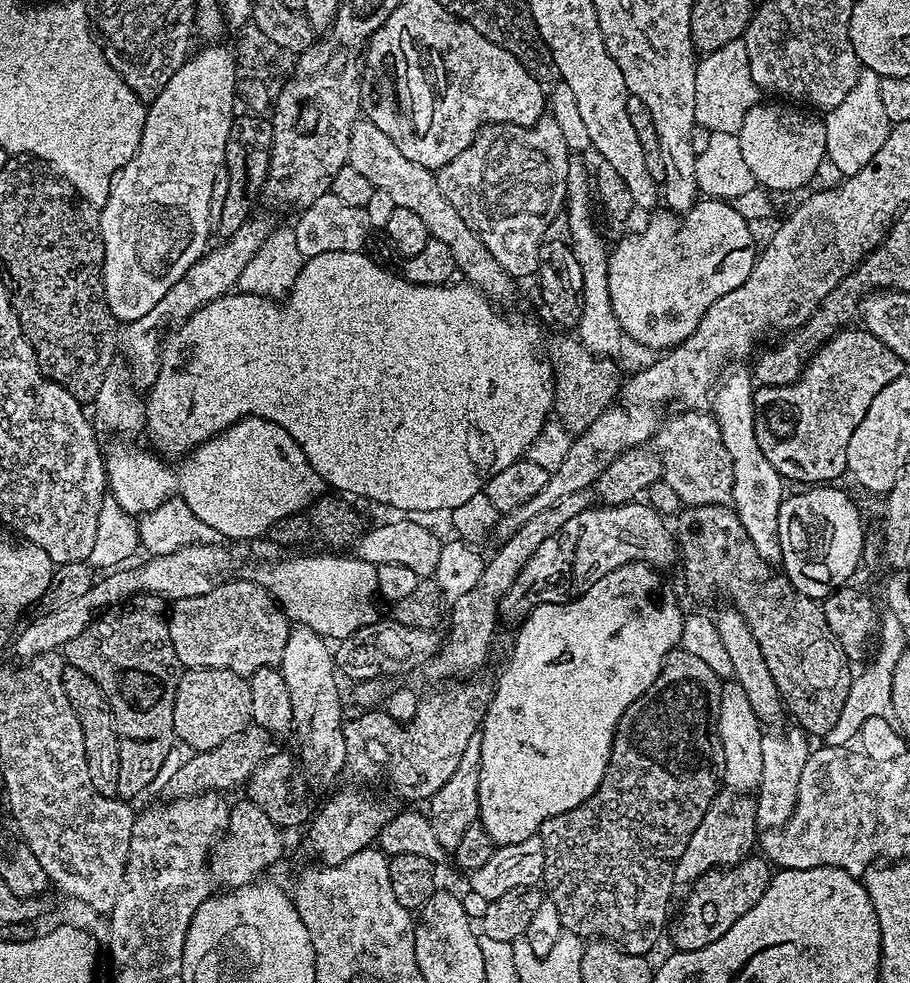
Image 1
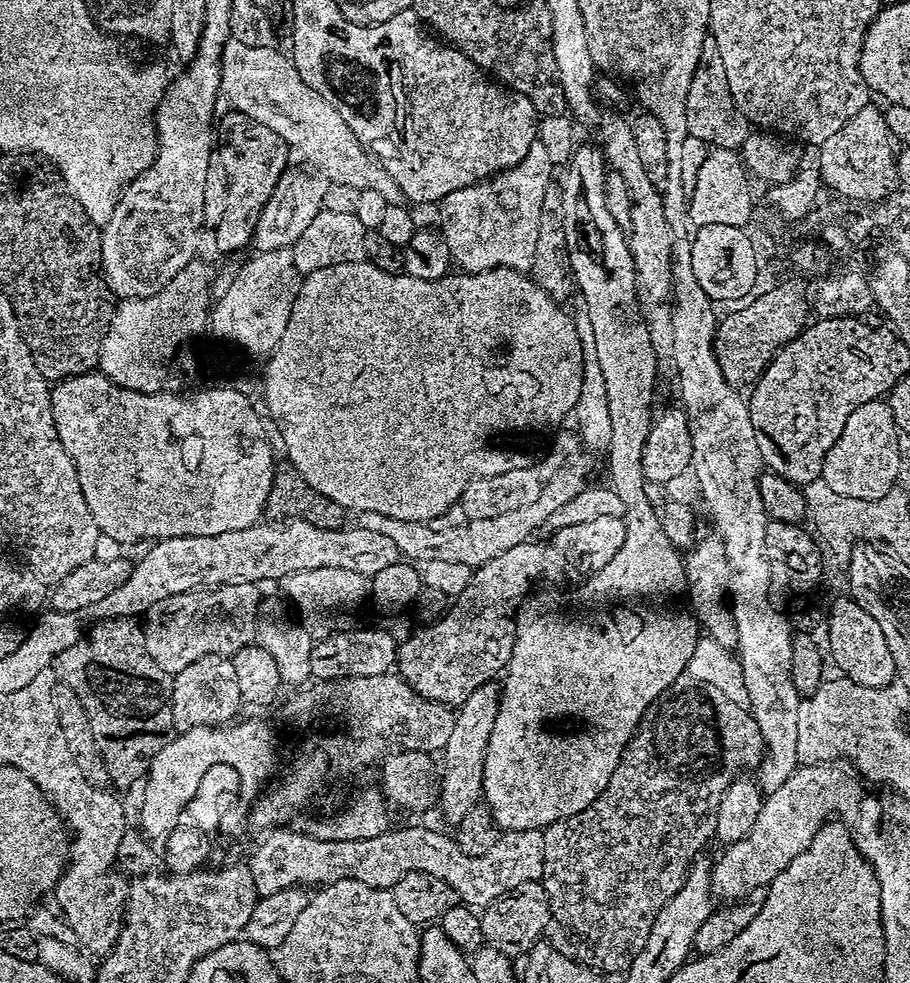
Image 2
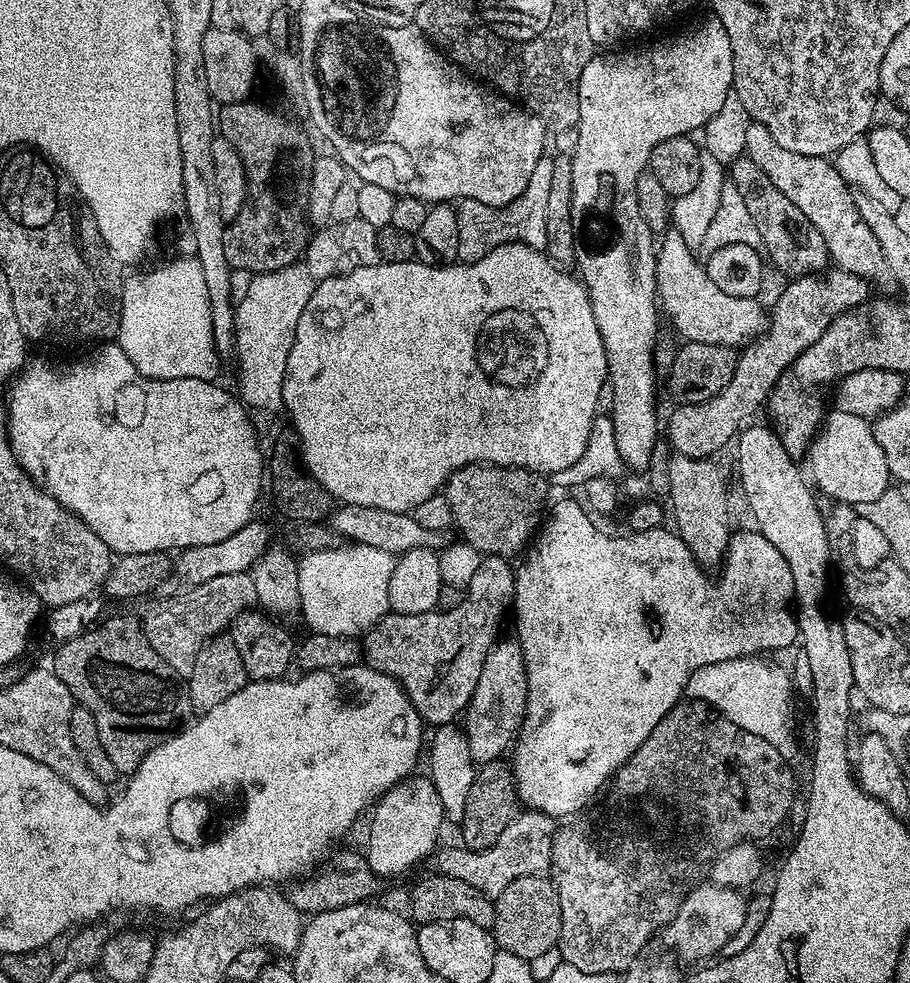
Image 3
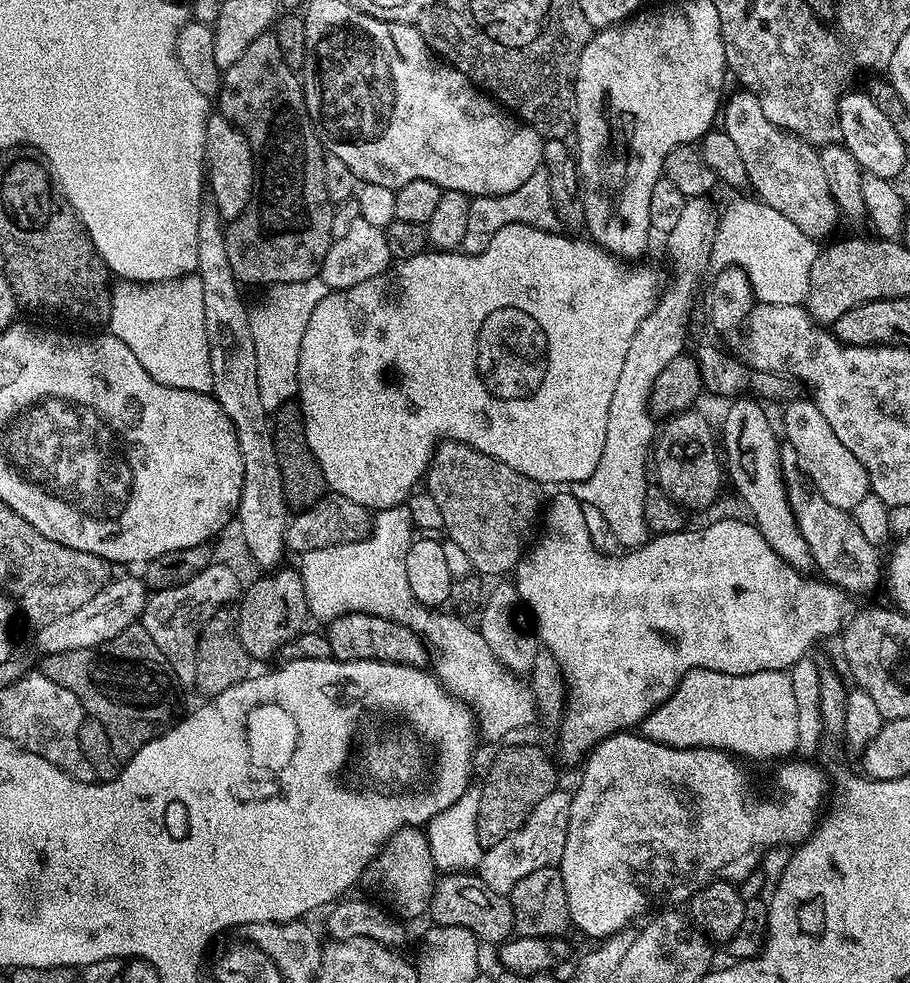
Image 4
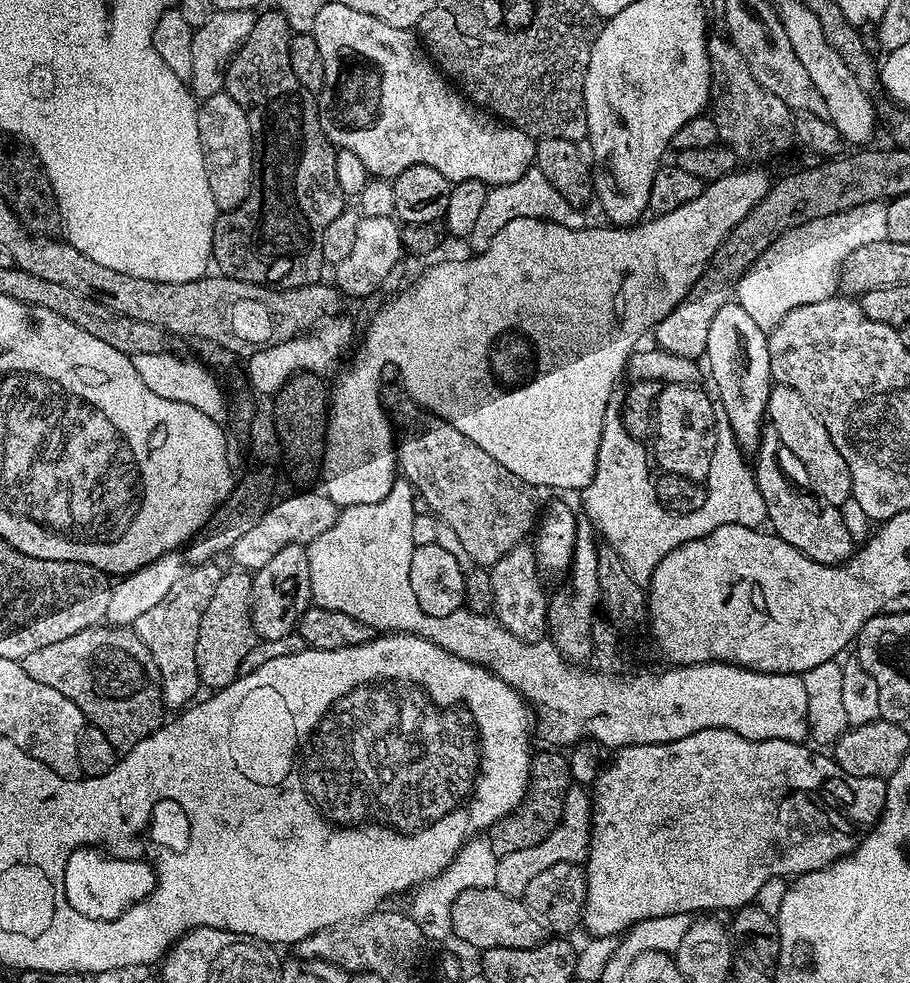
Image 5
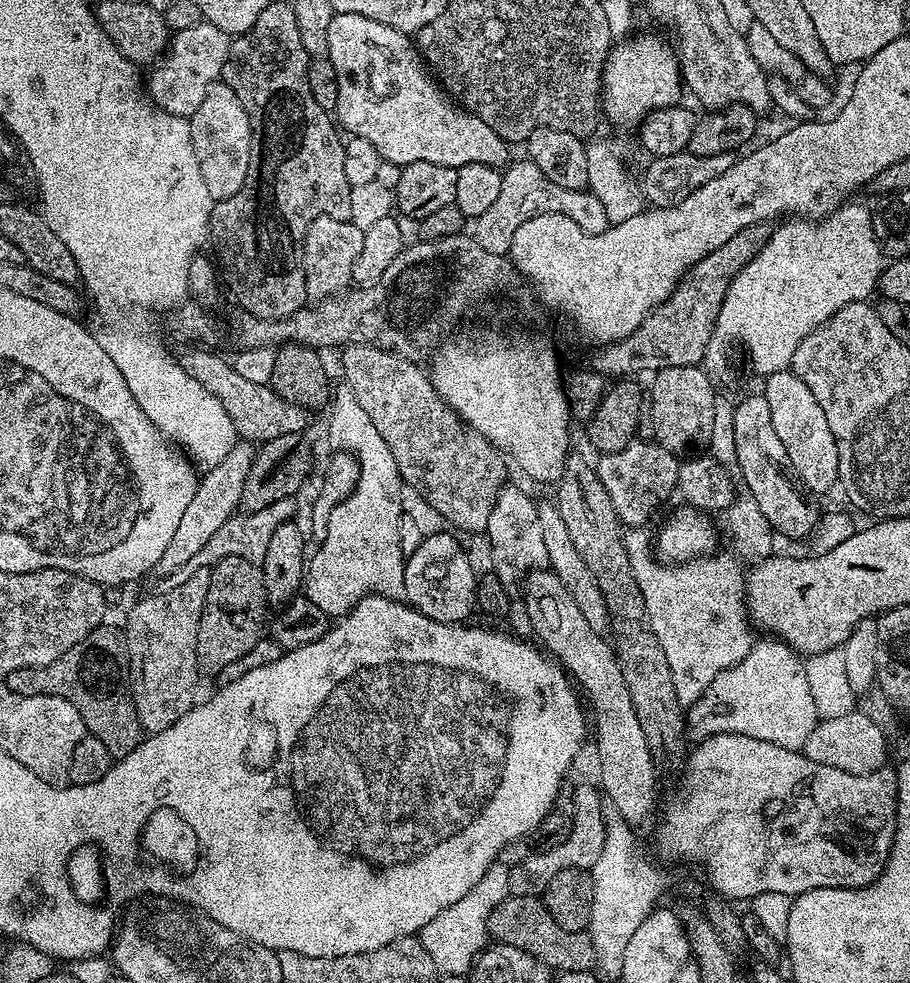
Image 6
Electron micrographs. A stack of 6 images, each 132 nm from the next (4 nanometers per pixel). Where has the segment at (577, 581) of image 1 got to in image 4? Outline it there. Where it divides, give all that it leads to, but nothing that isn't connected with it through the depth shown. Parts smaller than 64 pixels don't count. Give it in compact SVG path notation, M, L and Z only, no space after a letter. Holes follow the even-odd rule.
M347 612L327 621L326 635L333 660L385 660L391 664L409 664L424 668L430 660L430 649L421 637L393 620L378 618L374 614Z

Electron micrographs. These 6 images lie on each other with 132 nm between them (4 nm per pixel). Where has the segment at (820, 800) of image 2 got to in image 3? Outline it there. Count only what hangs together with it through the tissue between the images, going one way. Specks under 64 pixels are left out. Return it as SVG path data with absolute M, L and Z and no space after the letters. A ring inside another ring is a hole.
M711 882L697 883L682 902L678 914L668 923L668 927L663 929L664 944L680 952L684 960L707 961L719 954L722 946L730 942L730 938L734 938L734 933L738 931L738 926L742 926L747 913L748 900L743 891L723 888L721 884Z

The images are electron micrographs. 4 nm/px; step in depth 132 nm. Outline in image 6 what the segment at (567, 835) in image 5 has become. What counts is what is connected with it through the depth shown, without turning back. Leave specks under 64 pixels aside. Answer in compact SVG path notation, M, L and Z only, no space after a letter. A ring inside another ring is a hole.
M580 784L572 792L574 798L574 826L570 830L570 838L562 842L562 846L554 846L542 854L534 854L534 858L526 858L526 862L509 867L509 893L513 896L539 897L550 886L554 874L562 874L562 870L582 868L589 870L601 857L602 846L605 845L606 823L602 822L602 802L604 796L599 787L591 788L588 784Z

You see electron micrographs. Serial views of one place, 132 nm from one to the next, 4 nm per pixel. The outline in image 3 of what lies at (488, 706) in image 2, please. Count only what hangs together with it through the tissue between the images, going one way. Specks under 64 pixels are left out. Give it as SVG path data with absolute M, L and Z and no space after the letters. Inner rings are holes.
M512 638L501 639L490 650L490 654L486 654L486 662L482 662L482 674L478 674L478 686L474 686L474 694L462 716L470 754L477 765L499 760L513 747L520 727L524 725L527 697L526 662L520 645Z

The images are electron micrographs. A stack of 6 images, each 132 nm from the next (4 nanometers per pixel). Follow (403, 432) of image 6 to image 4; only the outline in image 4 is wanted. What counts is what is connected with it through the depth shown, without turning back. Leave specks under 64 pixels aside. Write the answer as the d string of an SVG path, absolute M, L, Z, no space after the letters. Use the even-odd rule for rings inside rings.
M446 439L432 449L427 484L428 492L440 511L440 520L448 531L447 539L462 546L473 569L481 577L500 578L503 572L511 573L526 551L533 535L532 527L538 524L542 512L541 485L526 478L526 474L518 474L518 470L510 470L506 462L498 462L468 444Z

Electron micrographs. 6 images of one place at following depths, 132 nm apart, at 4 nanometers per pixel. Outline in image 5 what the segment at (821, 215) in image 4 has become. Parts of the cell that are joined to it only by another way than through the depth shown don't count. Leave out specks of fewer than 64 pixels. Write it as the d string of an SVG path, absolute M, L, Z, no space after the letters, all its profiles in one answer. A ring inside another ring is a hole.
M727 35L708 37L708 57L712 71L712 98L710 115L718 126L720 140L734 150L737 161L764 162L780 156L794 144L794 113L770 90L766 90L750 74L746 58L728 39Z

